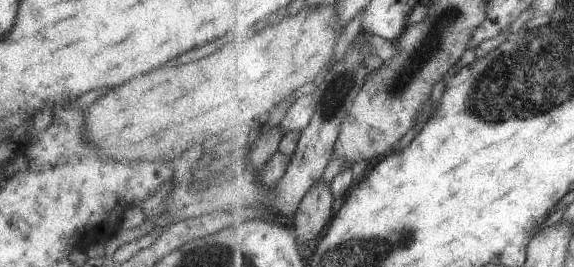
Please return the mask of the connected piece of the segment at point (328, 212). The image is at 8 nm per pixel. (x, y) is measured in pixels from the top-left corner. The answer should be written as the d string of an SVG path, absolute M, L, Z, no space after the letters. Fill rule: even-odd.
M320 179L313 189L303 197L294 216L294 228L297 230L297 245L317 249L321 237L327 232L335 216L335 197L331 184L326 185Z

